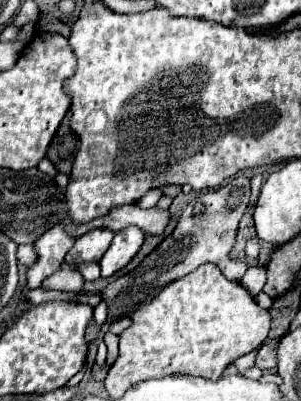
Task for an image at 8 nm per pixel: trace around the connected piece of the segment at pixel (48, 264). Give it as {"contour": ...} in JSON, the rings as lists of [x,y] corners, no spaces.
{"contour":[[[61,225],[53,227],[51,231],[45,231],[45,235],[35,241],[37,261],[27,271],[27,287],[39,287],[45,277],[57,271],[71,247],[73,237],[69,237]]]}

